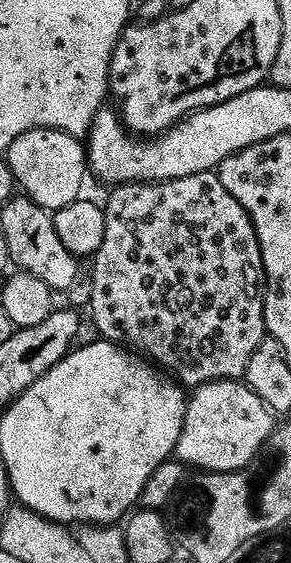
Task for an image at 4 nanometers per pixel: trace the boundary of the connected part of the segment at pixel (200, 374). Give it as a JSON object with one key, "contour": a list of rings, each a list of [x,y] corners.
{"contour":[[[217,172],[188,175],[184,179],[172,179],[171,181],[120,185],[111,193],[114,194],[104,201],[106,210],[104,243],[100,243],[100,251],[92,259],[94,286],[90,289],[90,313],[94,316],[92,325],[97,336],[112,341],[116,345],[129,346],[131,350],[145,355],[155,366],[173,375],[186,387],[207,385],[213,381],[242,381],[248,371],[248,363],[252,355],[256,355],[256,347],[260,347],[260,343],[268,335],[264,292],[266,272],[262,266],[262,252],[258,236],[248,211],[244,211],[244,207],[240,207],[240,203],[236,203],[236,199],[228,195],[228,187],[224,187]]]}

